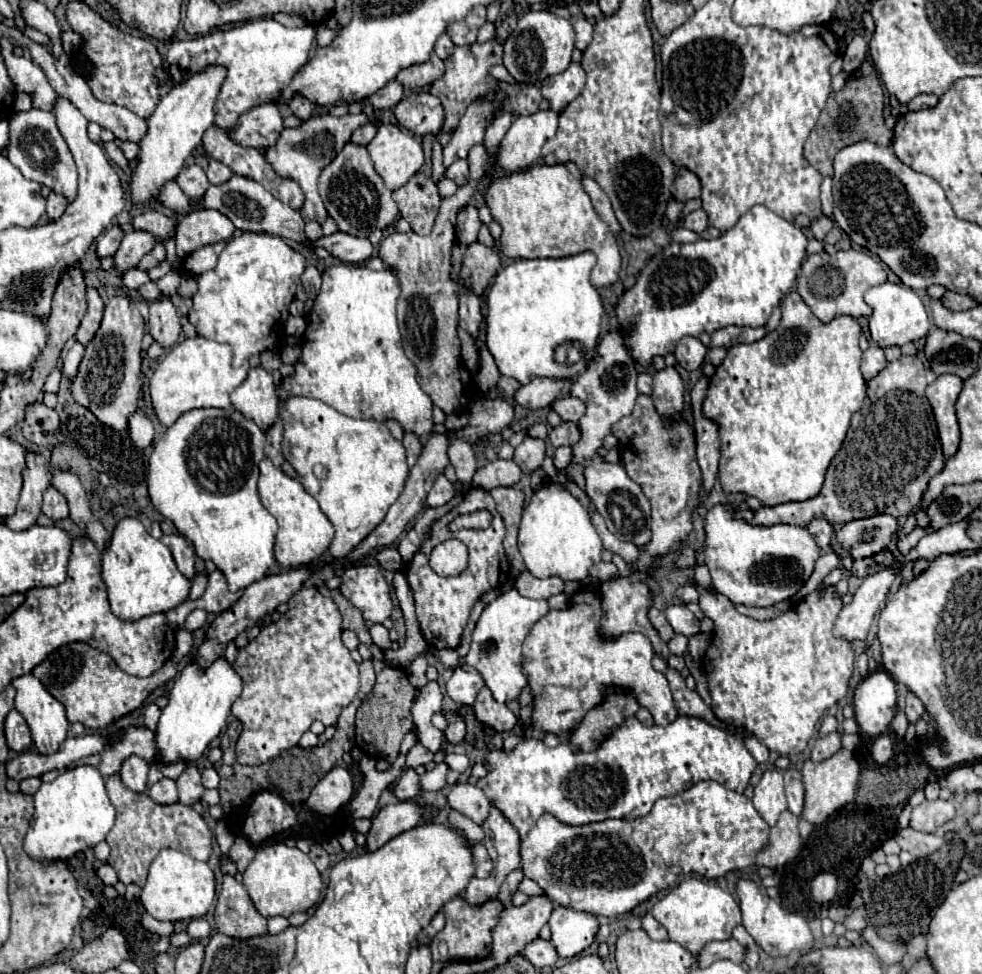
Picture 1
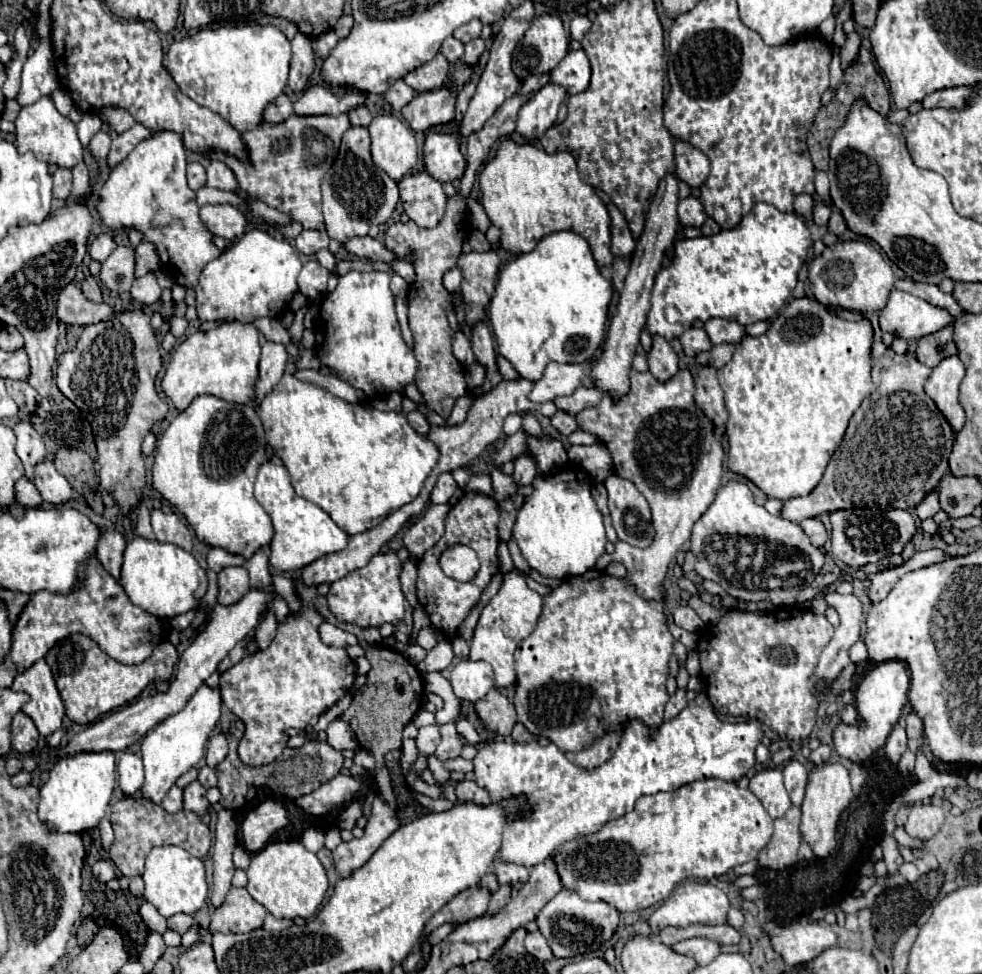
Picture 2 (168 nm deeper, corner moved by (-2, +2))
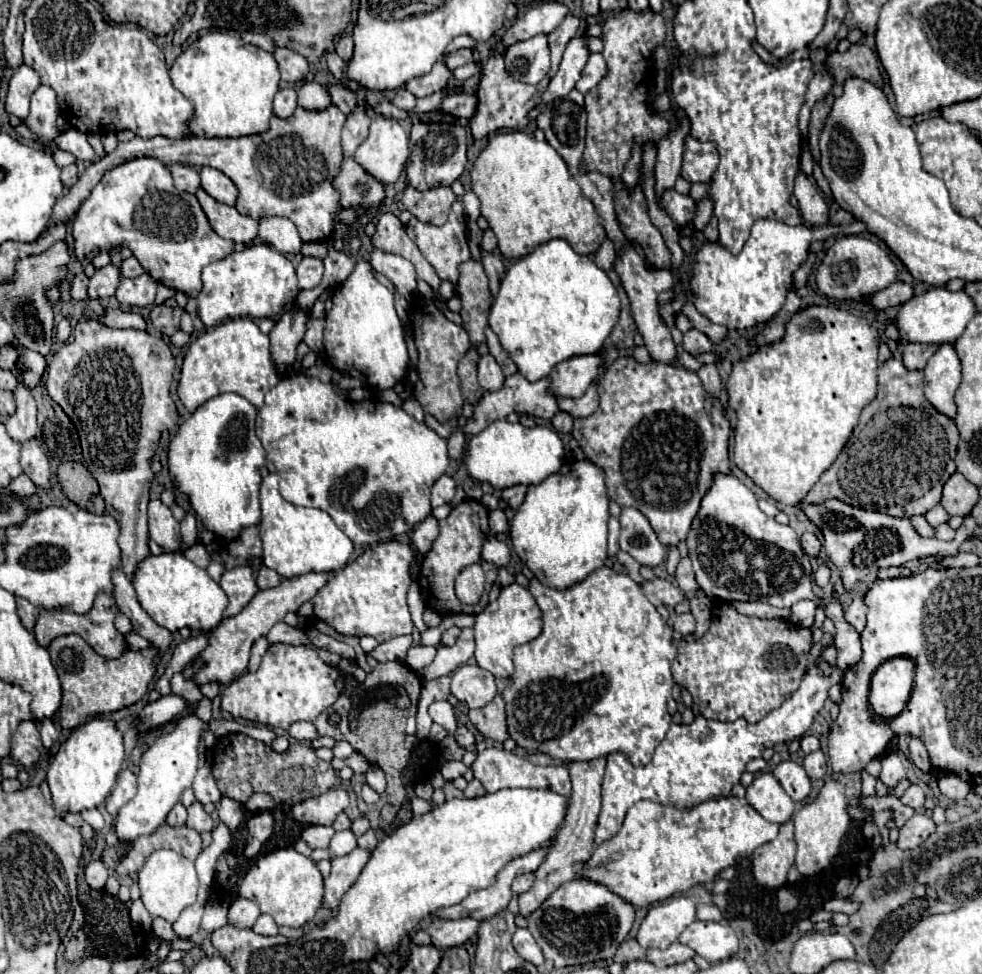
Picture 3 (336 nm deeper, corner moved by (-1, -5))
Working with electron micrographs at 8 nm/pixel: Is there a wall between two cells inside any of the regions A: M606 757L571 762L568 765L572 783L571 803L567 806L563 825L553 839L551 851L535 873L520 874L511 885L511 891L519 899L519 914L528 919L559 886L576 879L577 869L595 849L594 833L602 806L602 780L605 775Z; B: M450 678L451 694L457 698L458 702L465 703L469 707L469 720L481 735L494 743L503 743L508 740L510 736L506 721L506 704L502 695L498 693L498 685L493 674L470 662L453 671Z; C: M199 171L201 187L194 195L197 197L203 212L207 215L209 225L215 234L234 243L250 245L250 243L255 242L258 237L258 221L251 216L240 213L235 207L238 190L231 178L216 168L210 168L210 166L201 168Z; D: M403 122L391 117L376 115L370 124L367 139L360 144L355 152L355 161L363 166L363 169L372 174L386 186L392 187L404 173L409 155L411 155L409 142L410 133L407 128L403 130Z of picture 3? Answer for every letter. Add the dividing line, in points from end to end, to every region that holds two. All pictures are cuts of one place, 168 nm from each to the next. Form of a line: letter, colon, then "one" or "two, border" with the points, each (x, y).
A: two, border (534, 873), (534, 879), (530, 887), (517, 895)
B: two, border (497, 692), (485, 705), (470, 709)
C: two, border (200, 187), (218, 201), (234, 206)
D: one

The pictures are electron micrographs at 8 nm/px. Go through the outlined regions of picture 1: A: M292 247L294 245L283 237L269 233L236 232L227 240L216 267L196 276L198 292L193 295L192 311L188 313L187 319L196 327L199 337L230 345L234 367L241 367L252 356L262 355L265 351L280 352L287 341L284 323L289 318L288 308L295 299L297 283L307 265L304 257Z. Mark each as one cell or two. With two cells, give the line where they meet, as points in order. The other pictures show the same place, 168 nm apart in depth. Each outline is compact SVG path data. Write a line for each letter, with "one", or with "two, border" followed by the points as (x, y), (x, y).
A: one

